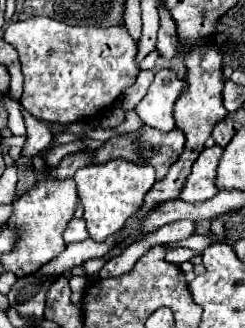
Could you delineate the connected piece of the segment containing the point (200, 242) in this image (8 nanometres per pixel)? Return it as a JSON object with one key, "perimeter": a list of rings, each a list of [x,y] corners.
{"perimeter":[[[194,234],[194,236],[186,238],[186,240],[176,242],[176,244],[168,244],[168,248],[174,248],[174,246],[184,246],[184,248],[192,248],[192,250],[196,250],[196,252],[202,252],[202,250],[204,250],[210,242],[212,242],[212,238],[202,236],[202,234]]]}

